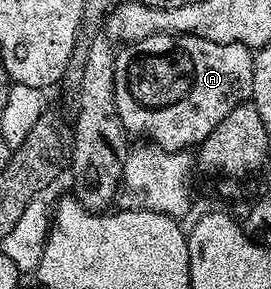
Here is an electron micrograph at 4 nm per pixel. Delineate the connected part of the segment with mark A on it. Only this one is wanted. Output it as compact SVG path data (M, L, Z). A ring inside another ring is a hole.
M159 34L135 40L117 52L115 64L115 106L130 137L146 136L146 141L169 152L179 152L200 146L235 110L235 106L246 103L253 94L254 53L242 44L207 42L198 36L172 36Z

